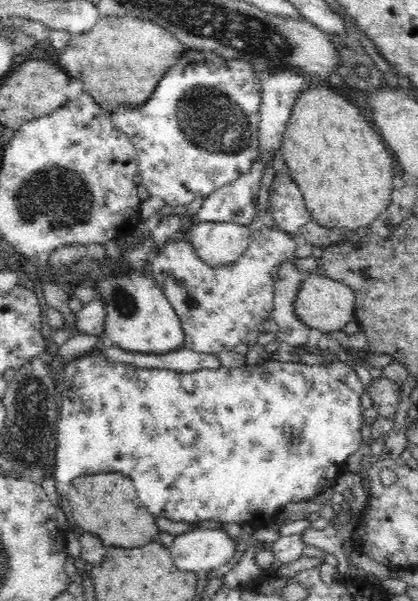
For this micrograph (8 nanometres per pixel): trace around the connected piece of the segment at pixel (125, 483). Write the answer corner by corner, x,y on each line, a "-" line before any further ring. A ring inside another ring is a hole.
122,473
81,476
70,483
67,497
72,514
68,520
99,537
106,548
139,548
141,544
149,544
153,536
159,534
156,517
151,516
139,502
134,483
-
135,522
137,528
133,528

